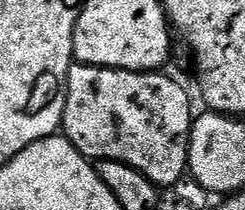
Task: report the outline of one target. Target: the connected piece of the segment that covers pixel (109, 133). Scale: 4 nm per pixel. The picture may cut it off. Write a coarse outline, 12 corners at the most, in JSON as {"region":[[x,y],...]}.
{"region":[[72,66],[62,134],[160,189],[189,171],[167,73]]}

